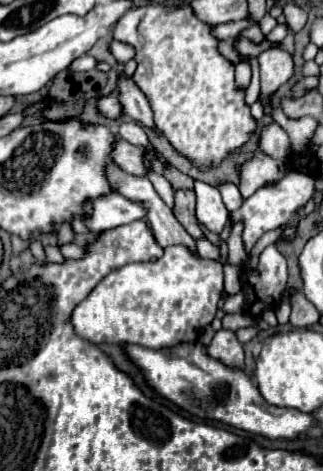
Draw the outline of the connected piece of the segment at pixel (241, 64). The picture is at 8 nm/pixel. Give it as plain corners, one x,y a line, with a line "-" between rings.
239,56
239,62
237,62
237,68
235,68
235,78
239,82
239,86
247,88
249,86
249,80
251,80
251,64
249,64
249,56

